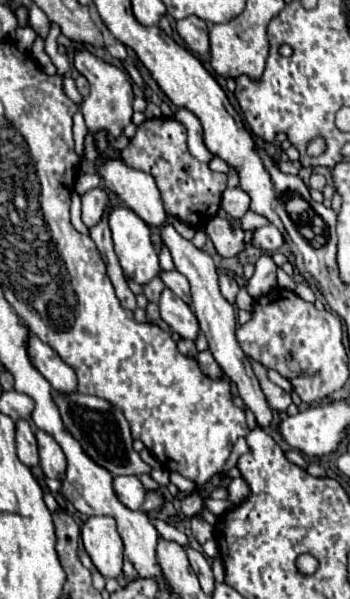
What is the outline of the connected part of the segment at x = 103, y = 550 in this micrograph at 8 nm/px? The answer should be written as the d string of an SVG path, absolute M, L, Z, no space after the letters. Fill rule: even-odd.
M90 516L82 526L82 542L104 578L122 574L122 538L112 516Z

